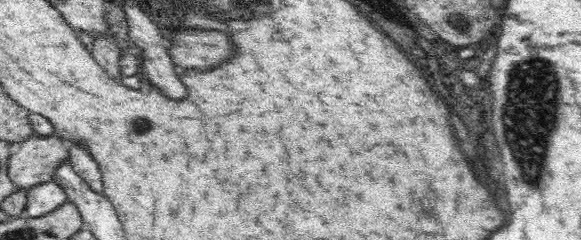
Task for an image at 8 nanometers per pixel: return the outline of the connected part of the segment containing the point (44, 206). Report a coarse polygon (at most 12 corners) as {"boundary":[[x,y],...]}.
{"boundary":[[54,180],[28,190],[23,216],[44,216],[64,204]]}

